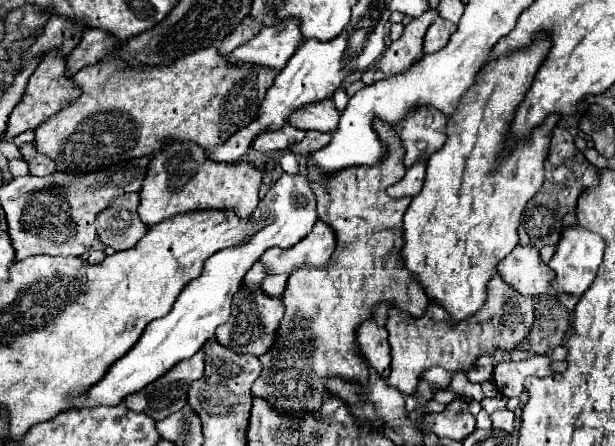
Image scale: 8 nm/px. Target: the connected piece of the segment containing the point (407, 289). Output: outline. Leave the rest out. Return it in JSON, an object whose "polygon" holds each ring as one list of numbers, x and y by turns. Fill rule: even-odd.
{"polygon":[[374,120,372,128,378,134,378,140,386,146,386,154,380,164,352,166,352,168,344,168,342,172,334,172,330,176,322,174,310,160,306,164,308,180,312,182,312,192,318,198,318,218,334,228,338,246,324,268,304,266,290,274,286,292,282,296,286,314,278,328,278,340,268,354,260,356,264,368,260,378,252,386,252,396,260,396,272,402,272,406,280,412,290,412,300,416,308,408,318,408,324,402,324,396,328,396,322,384,326,376,340,376,344,380,358,380,360,384,366,384,370,366,358,354,358,344,354,336,356,336,356,328,364,320,372,318,374,304,392,302,394,306,416,318,422,316,422,312,426,312,428,306,428,296,424,294,424,288,418,284,414,274,406,270,400,256,400,250,404,246,402,216,410,204,410,198,390,198,386,194,386,188,400,182,406,174,404,148,400,144,396,130,384,120]]}

